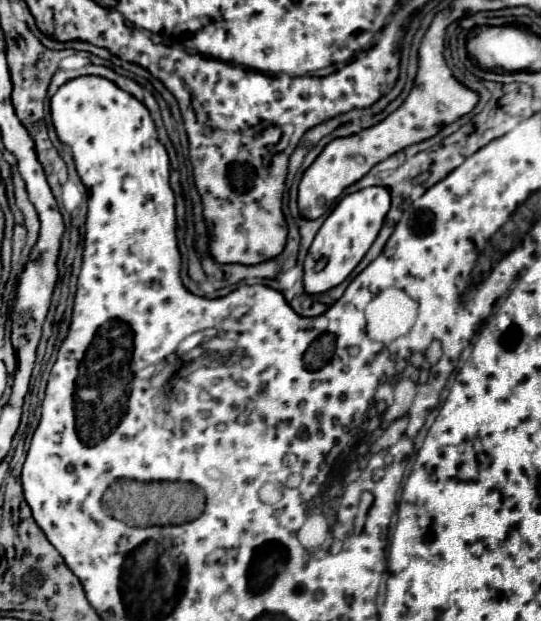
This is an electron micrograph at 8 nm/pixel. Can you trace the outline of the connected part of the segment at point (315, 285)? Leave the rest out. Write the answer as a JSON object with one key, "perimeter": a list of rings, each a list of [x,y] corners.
{"perimeter":[[[365,187],[361,191],[345,195],[337,203],[337,207],[329,213],[329,217],[317,231],[315,241],[305,259],[305,293],[325,293],[349,277],[351,269],[359,265],[359,259],[375,241],[390,206],[391,196],[385,187]]]}

